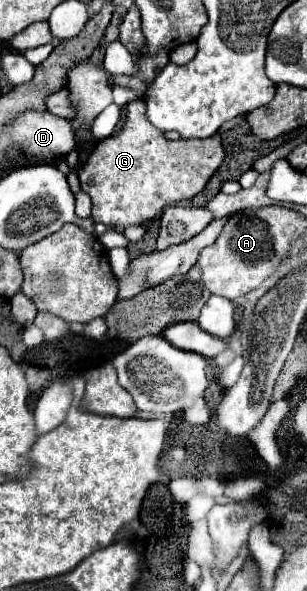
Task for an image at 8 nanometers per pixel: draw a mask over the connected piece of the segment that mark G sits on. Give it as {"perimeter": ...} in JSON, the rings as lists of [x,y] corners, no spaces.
{"perimeter":[[[136,99],[126,105],[126,123],[120,133],[102,139],[84,167],[76,165],[76,153],[70,153],[66,161],[78,173],[82,189],[92,197],[92,219],[108,227],[128,227],[142,225],[160,215],[164,207],[198,195],[224,161],[224,149],[220,135],[168,141],[148,121],[146,103]]]}

